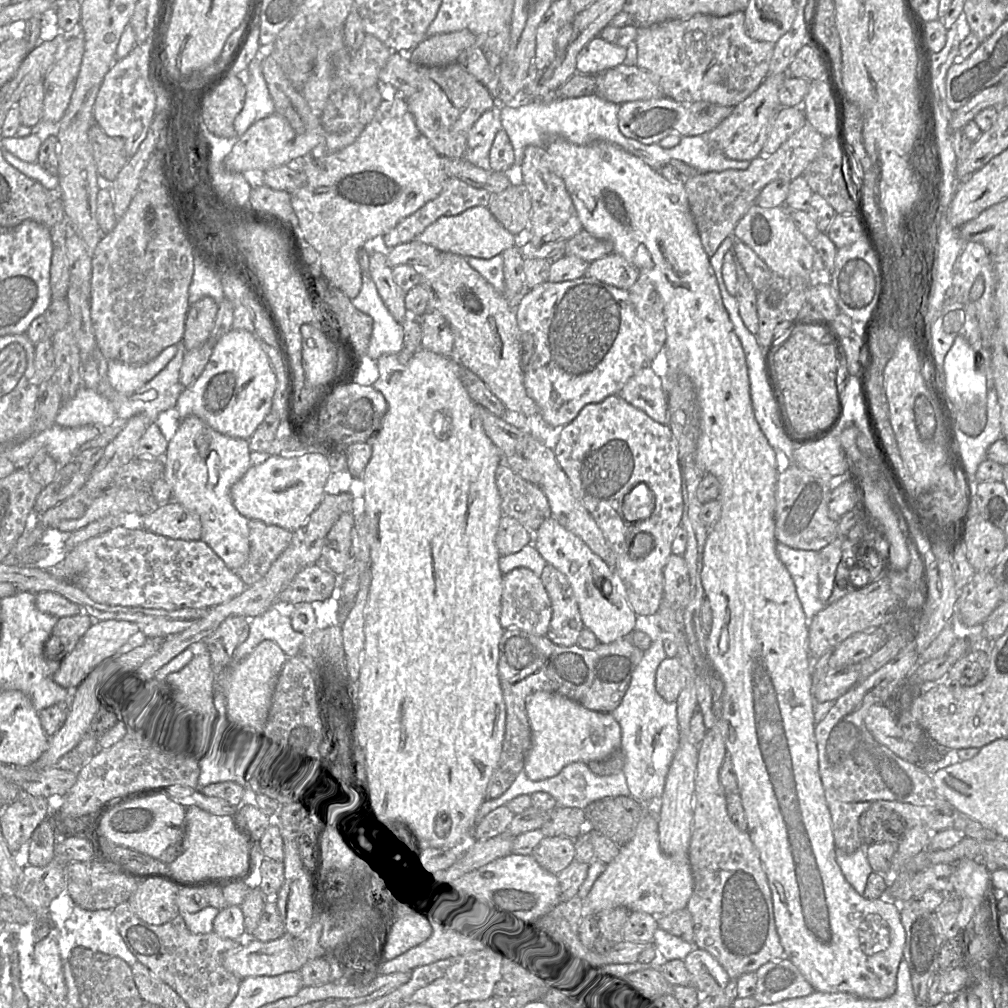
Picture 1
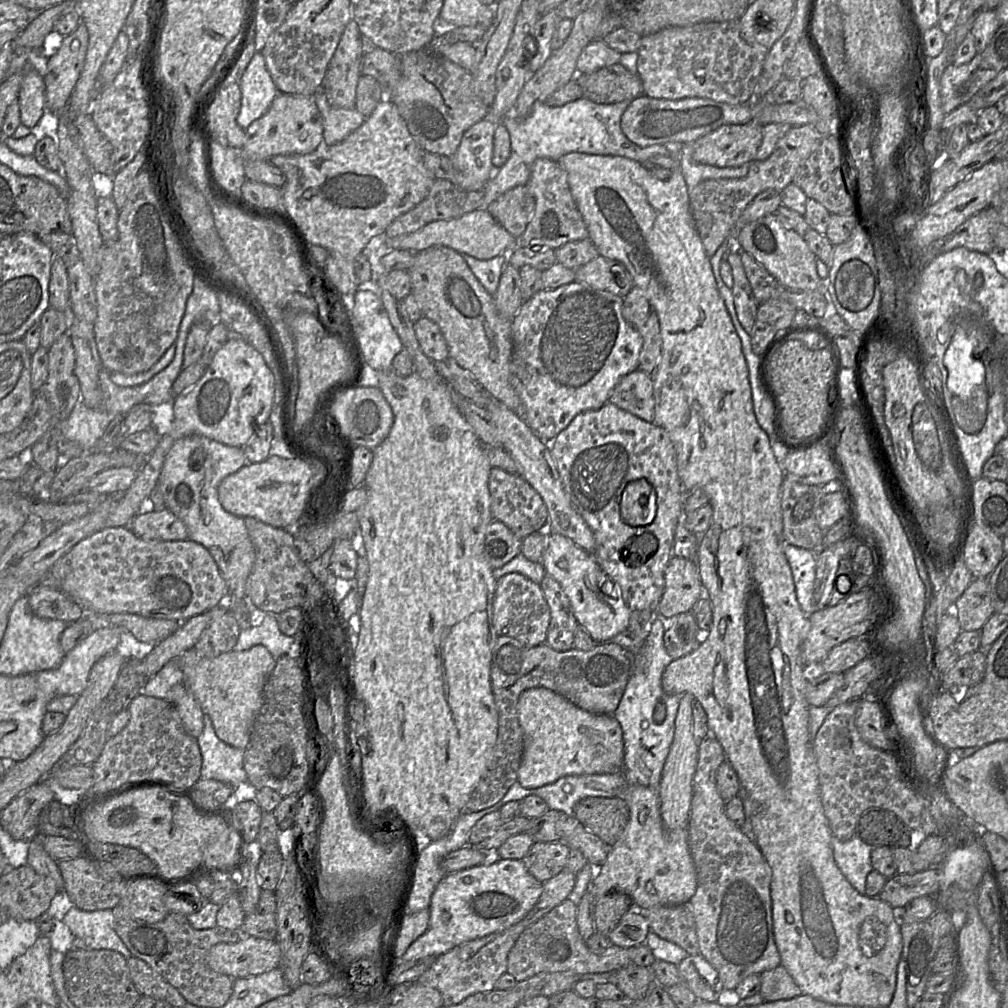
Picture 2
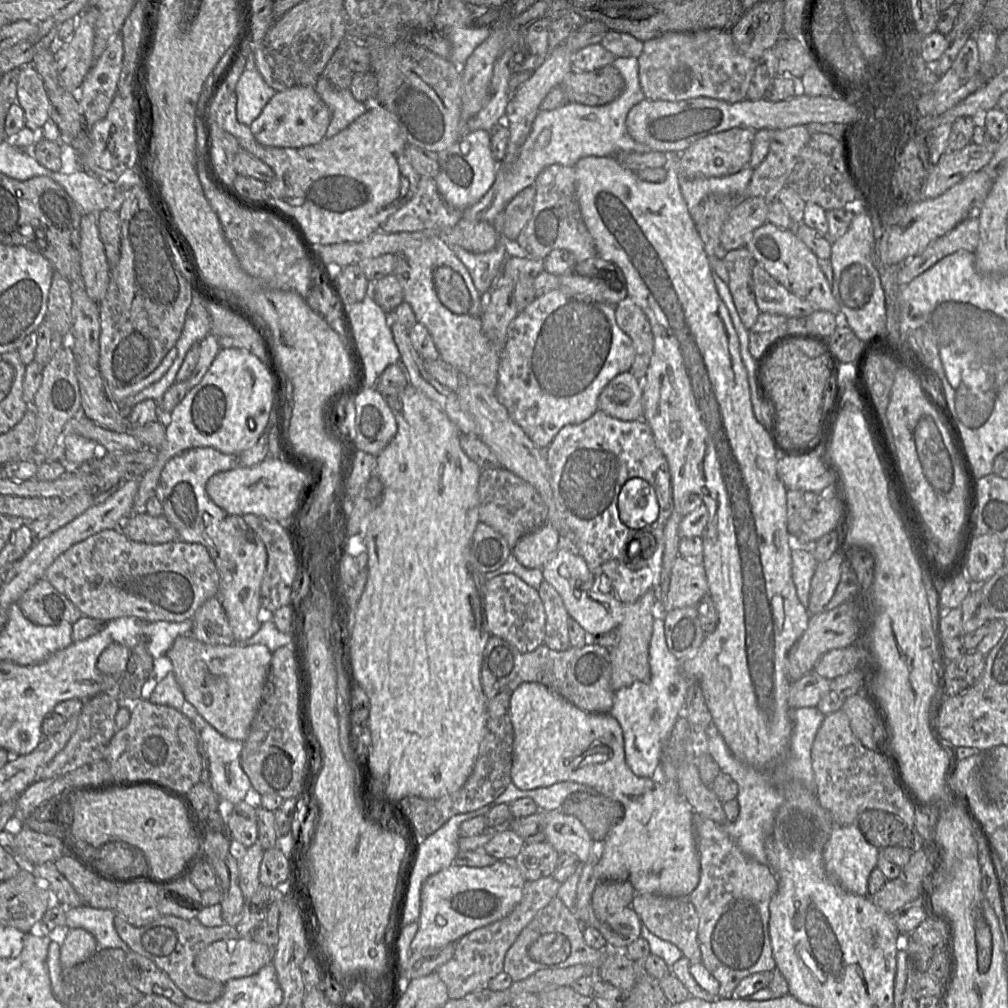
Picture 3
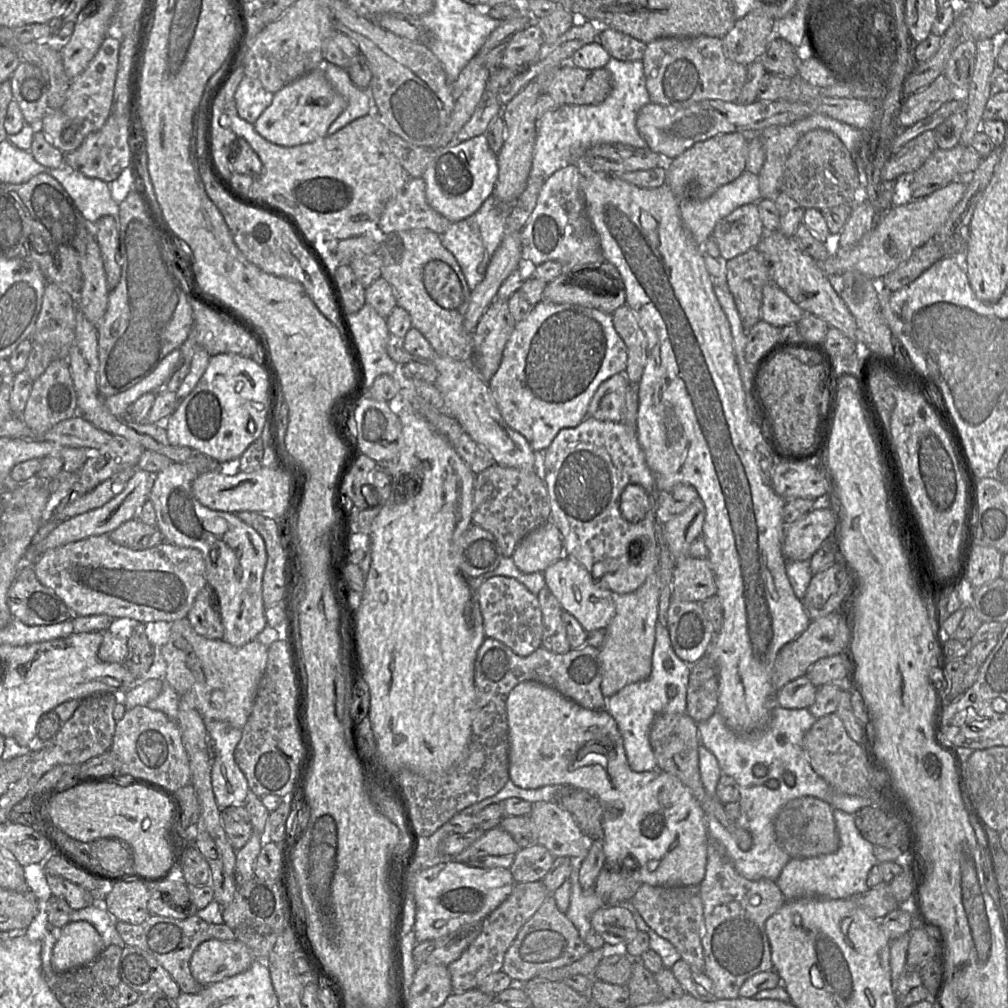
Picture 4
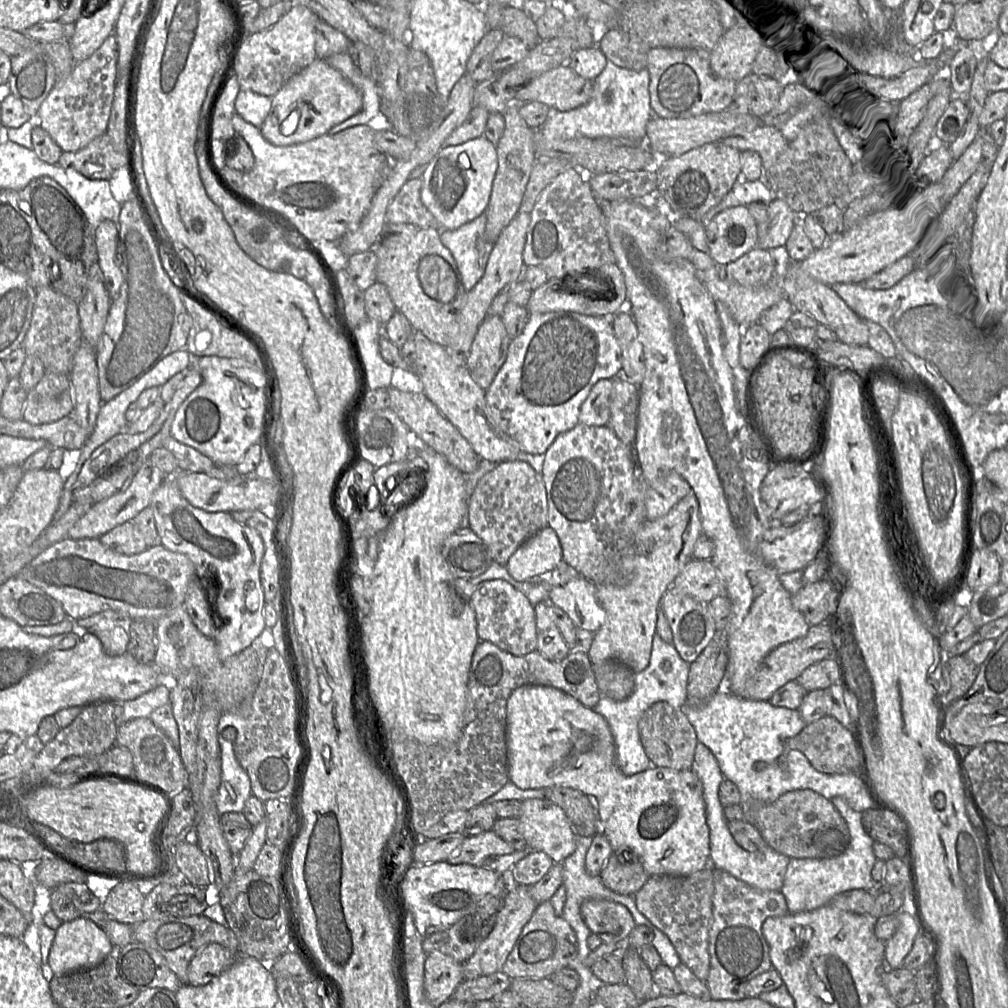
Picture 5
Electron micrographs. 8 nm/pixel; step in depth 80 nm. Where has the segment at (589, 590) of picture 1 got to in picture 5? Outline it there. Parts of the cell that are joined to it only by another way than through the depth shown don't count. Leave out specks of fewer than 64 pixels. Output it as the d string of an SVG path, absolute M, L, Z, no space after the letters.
M578 575L563 586L549 587L548 602L567 613L576 627L595 634L606 620L595 588L595 584Z

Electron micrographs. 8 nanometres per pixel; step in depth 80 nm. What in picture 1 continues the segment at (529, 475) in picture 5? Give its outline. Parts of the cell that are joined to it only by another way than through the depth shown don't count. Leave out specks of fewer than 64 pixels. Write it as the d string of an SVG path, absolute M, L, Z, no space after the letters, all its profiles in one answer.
M504 463L498 466L495 480L503 516L516 519L531 533L551 517L547 497L540 486L525 481Z

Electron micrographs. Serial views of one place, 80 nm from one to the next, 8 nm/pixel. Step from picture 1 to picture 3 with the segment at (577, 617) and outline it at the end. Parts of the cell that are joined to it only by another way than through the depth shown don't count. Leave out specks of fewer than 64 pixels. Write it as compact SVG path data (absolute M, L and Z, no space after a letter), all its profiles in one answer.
M543 580L538 588L546 614L544 644L552 650L565 651L571 647L568 633L568 614L556 589Z

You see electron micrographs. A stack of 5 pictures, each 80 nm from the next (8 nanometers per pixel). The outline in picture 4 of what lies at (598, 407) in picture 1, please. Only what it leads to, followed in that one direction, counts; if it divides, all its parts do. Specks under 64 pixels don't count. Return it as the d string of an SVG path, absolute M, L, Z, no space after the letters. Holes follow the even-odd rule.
M587 417L574 428L561 429L542 454L541 475L549 493L550 520L562 534L564 556L581 564L601 588L617 594L634 592L648 576L657 573L660 556L656 536L659 491L639 444L636 426ZM629 484L641 486L650 499L650 509L645 517L636 523L627 521L620 511L621 493Z

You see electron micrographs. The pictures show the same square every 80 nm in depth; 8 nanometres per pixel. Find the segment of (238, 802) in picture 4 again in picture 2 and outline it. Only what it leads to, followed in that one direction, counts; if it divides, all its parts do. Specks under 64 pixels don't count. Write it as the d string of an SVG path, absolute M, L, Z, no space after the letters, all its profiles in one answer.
M204 715L204 728L197 740L202 755L200 779L224 782L234 789L248 781L243 768L245 749L234 748L221 741L207 715Z

